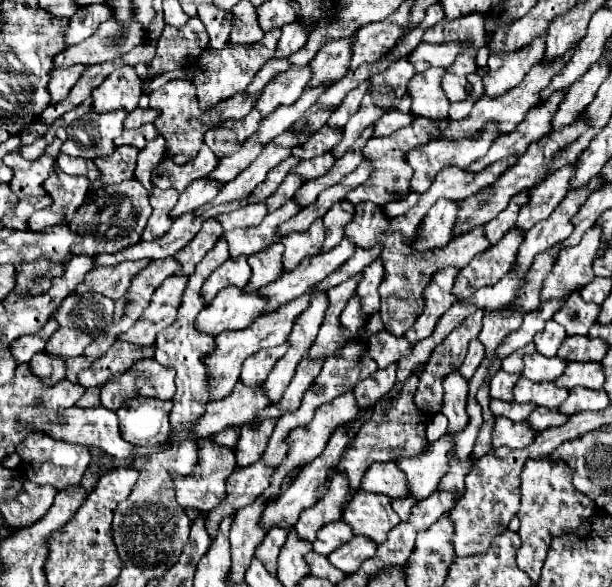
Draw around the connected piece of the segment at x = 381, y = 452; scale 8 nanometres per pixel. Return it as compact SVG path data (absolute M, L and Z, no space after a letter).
M413 374L413 378L405 382L405 390L401 390L397 402L379 402L373 416L359 428L349 448L345 450L341 462L337 464L337 472L347 476L351 490L349 496L361 490L363 474L369 470L371 464L395 462L401 456L419 456L427 450L427 438L425 438L427 416L421 410L417 410L417 406L413 406L413 390L417 388L417 378L419 374Z

